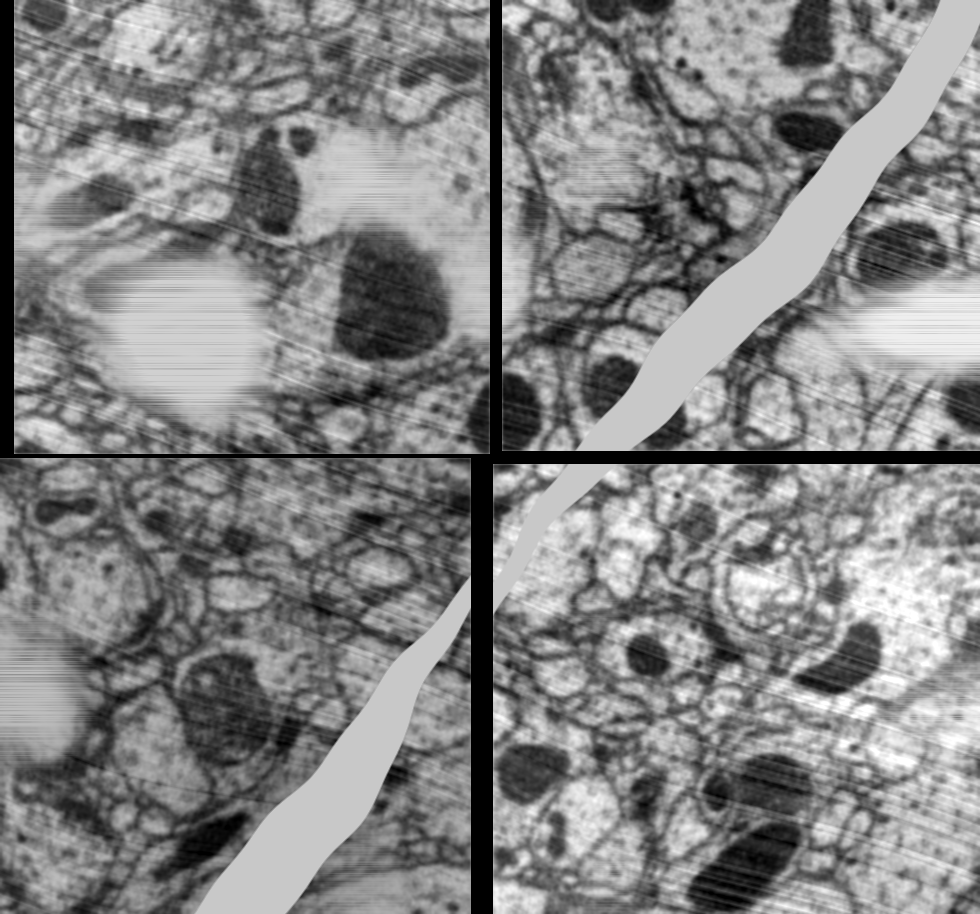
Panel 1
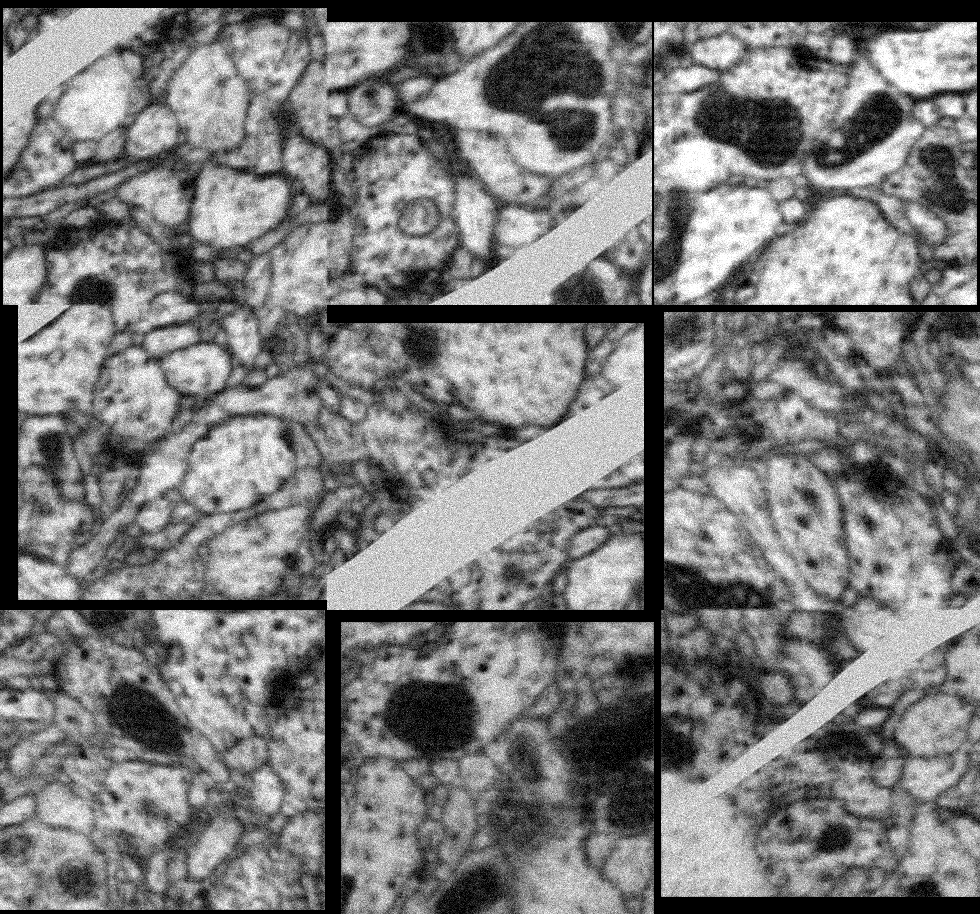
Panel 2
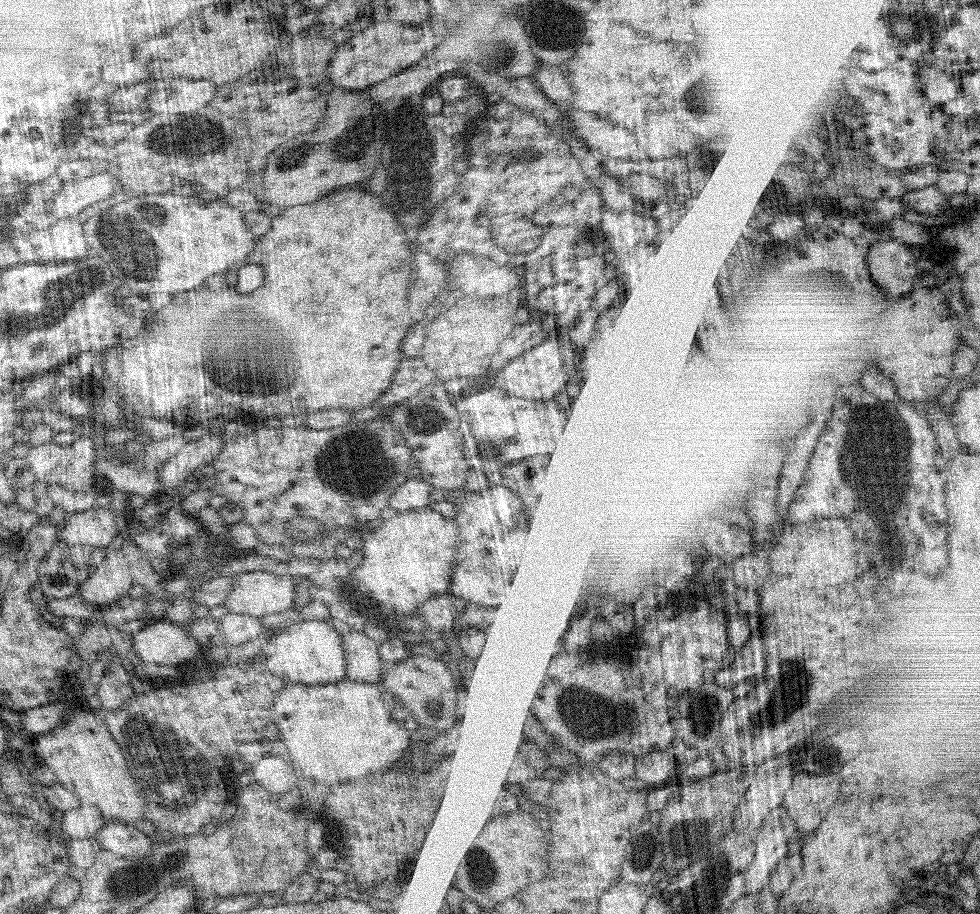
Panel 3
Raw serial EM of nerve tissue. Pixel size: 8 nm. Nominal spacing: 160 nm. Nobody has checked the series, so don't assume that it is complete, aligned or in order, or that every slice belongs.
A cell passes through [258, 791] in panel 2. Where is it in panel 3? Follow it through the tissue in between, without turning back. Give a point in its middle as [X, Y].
[63, 243]

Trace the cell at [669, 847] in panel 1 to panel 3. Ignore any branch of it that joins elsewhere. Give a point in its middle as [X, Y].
[621, 907]

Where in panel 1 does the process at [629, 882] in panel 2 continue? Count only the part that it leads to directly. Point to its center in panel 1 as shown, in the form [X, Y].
[896, 753]

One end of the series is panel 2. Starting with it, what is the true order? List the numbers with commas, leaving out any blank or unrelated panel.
2, 3, 1

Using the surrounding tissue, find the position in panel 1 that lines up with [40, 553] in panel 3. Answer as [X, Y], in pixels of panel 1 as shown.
[146, 488]

